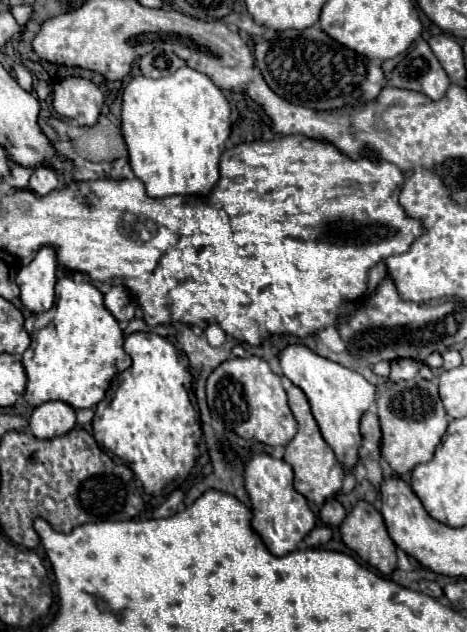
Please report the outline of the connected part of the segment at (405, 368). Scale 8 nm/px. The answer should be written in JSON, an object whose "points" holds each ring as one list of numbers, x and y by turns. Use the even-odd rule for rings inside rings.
{"points":[[402,358,402,360,394,360,392,362,392,372,388,376,390,382,402,382,402,380,412,380,418,374,420,364,416,360,410,358]]}

